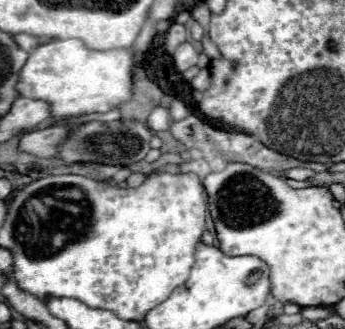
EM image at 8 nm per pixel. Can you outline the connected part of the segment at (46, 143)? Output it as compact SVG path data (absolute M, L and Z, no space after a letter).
M73 125L29 131L19 139L19 151L35 155L35 157L55 157L57 155L57 143L61 143L67 137L71 127Z

